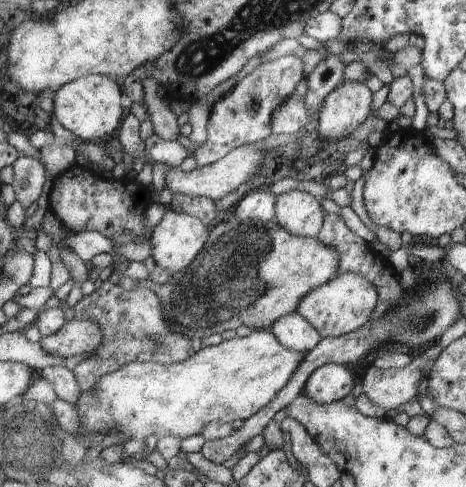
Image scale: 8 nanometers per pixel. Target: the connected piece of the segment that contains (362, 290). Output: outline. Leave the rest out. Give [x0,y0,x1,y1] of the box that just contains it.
[294,273,379,337]

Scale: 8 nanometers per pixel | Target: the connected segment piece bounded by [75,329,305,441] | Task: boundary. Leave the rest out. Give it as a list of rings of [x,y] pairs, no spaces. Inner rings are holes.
[[[270,329],[266,330],[254,330],[250,336],[238,337],[233,339],[222,341],[218,345],[212,345],[205,348],[199,348],[190,355],[185,361],[181,363],[170,363],[169,365],[160,364],[152,361],[130,361],[123,367],[117,368],[114,372],[105,374],[89,391],[80,391],[78,398],[76,399],[76,412],[79,416],[79,424],[86,428],[87,432],[96,432],[107,434],[111,431],[122,432],[124,436],[127,436],[129,440],[144,440],[148,436],[157,436],[157,440],[163,436],[175,436],[184,440],[188,436],[194,436],[194,434],[201,434],[202,429],[206,424],[212,421],[220,421],[232,424],[234,421],[240,419],[245,421],[249,419],[253,414],[256,414],[261,408],[264,408],[279,390],[284,388],[284,385],[290,380],[292,373],[298,368],[298,365],[304,360],[305,353],[290,350],[288,347],[284,347],[276,335]]]

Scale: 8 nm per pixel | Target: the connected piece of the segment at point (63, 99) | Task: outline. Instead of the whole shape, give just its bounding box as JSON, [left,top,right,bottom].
[51,74,124,146]

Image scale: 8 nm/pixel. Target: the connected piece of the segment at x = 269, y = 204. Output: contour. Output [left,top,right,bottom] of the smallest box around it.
[234,191,276,223]

